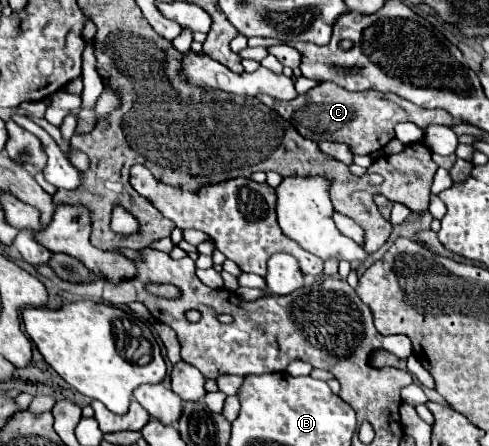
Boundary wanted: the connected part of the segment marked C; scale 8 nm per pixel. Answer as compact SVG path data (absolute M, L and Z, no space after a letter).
M323 81L315 89L307 91L305 95L297 95L293 101L277 101L269 95L259 93L257 95L267 107L275 109L283 119L291 119L291 125L307 139L313 141L335 141L335 143L345 143L351 147L355 155L371 155L379 149L383 149L393 137L395 137L395 125L401 121L415 123L423 133L427 133L429 125L459 125L463 119L451 117L443 109L423 109L413 105L411 101L405 101L401 97L395 97L391 93L381 93L381 91L359 91L351 93L335 83Z

